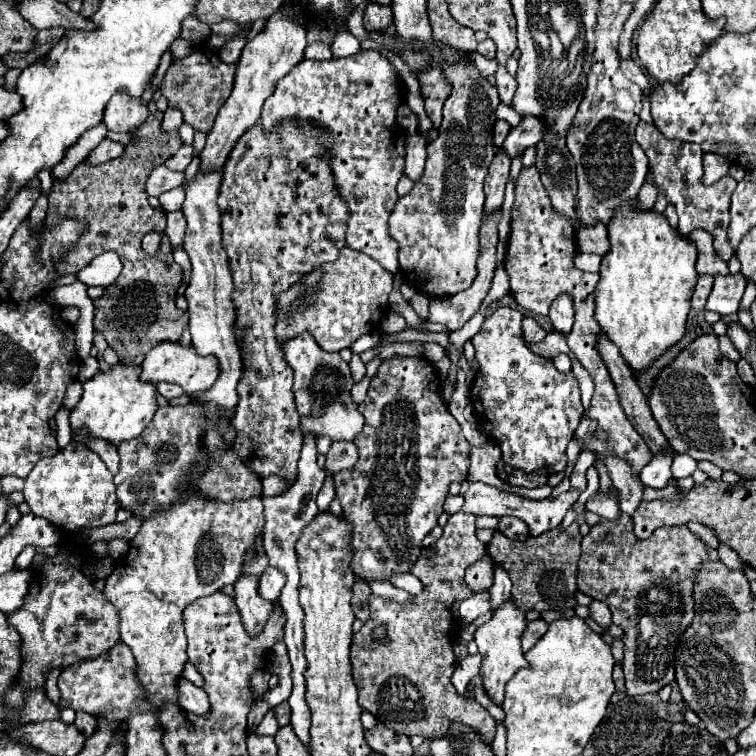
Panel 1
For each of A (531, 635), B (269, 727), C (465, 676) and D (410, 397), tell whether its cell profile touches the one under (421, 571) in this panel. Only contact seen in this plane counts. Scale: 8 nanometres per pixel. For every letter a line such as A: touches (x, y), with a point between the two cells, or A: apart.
A: apart
B: apart
C: touches (453, 683)
D: touches (414, 562)

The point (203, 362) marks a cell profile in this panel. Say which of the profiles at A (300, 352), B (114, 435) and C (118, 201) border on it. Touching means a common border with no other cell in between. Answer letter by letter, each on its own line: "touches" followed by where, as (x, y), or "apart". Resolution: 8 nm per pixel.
A: apart
B: touches (142, 378)
C: touches (155, 345)

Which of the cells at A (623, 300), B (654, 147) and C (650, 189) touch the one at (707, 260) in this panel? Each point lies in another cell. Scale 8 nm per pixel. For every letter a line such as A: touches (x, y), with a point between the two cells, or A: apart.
A: touches (697, 253)
B: touches (713, 241)
C: apart

